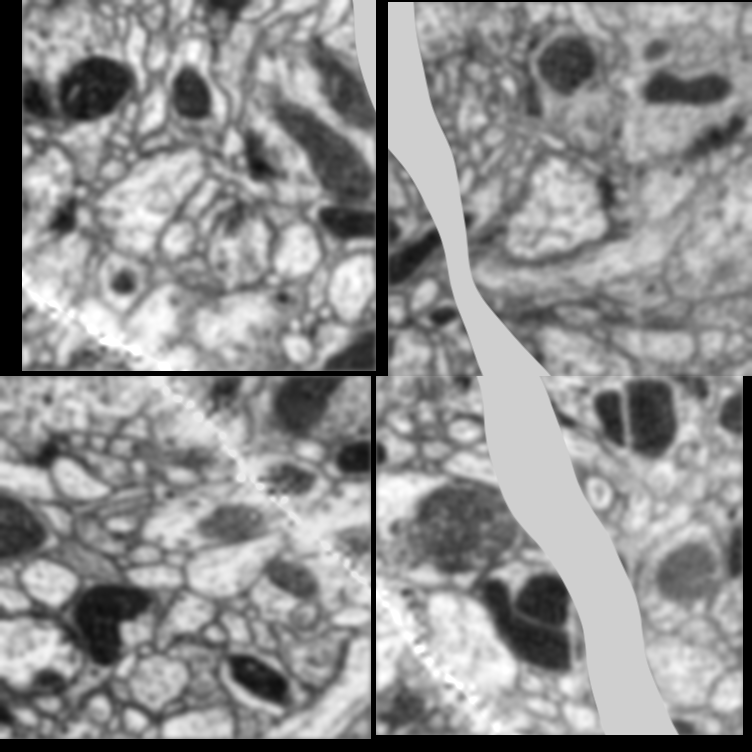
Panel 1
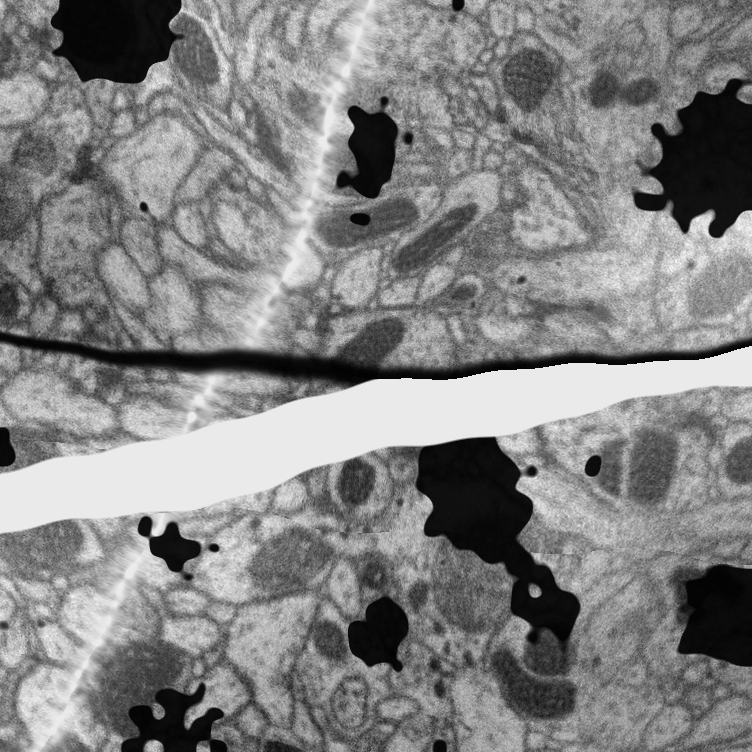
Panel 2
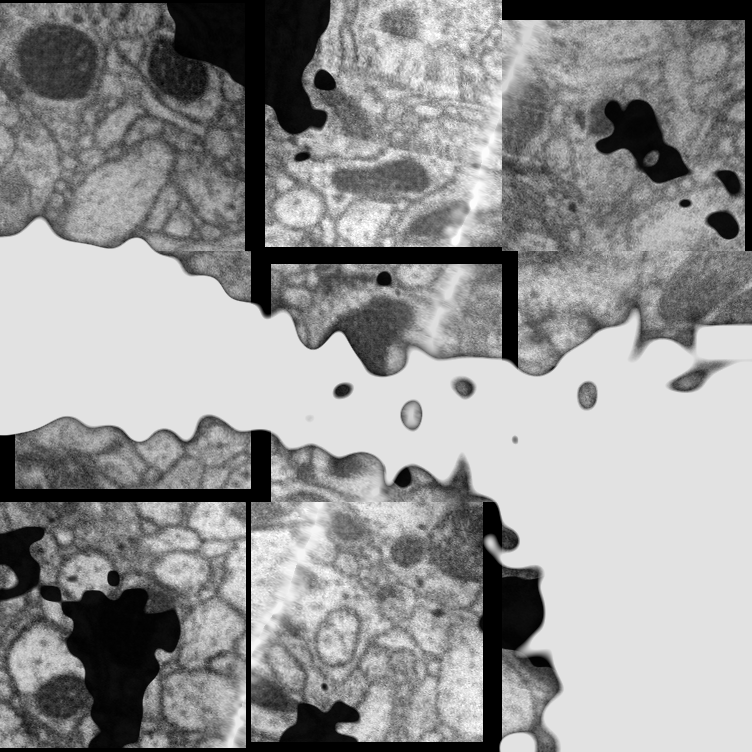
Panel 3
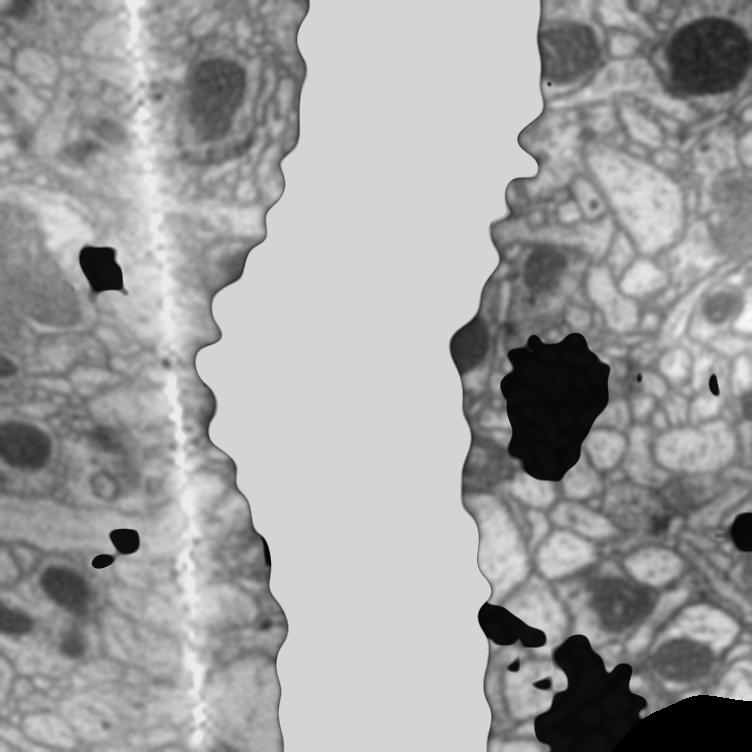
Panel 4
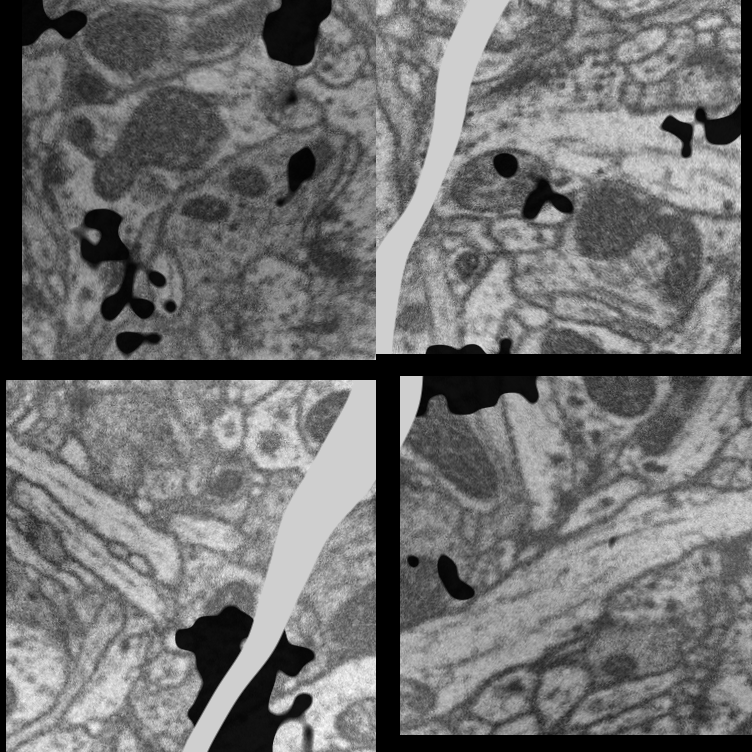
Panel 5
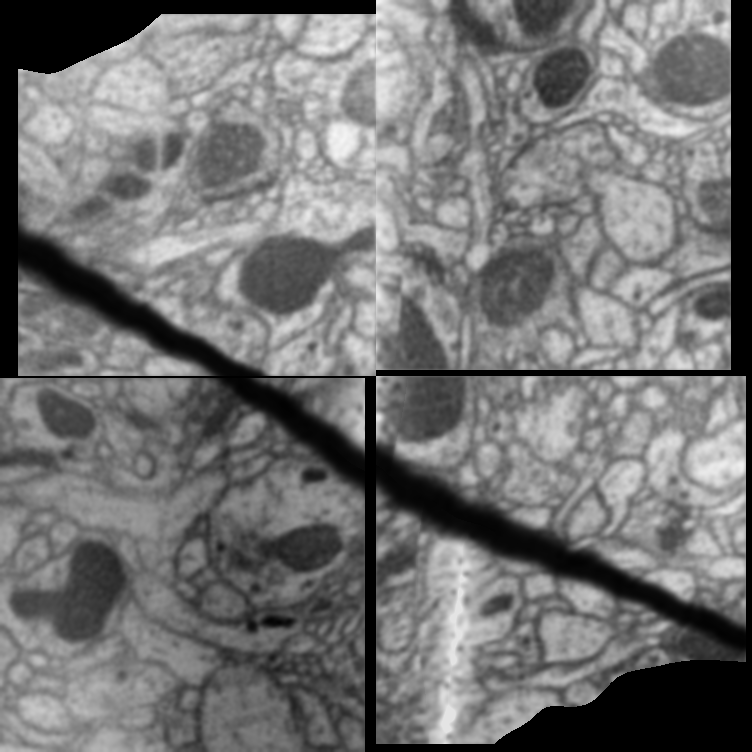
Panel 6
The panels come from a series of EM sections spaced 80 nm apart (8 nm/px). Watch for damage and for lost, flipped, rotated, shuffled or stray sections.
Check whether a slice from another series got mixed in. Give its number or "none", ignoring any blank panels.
5

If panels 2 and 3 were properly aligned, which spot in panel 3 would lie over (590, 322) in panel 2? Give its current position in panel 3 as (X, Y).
(580, 327)

